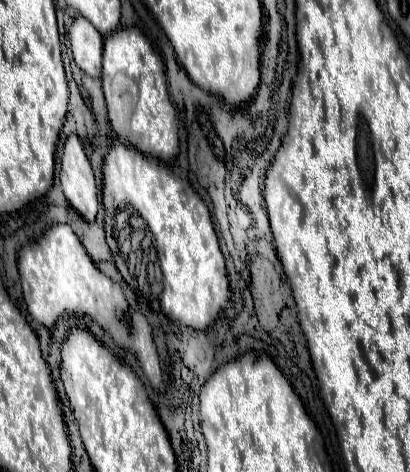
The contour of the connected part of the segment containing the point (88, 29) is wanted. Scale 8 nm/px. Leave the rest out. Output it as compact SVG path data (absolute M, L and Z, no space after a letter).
M77 17L69 29L69 41L73 59L81 71L89 77L101 77L101 57L103 57L103 37L99 31L83 17Z

